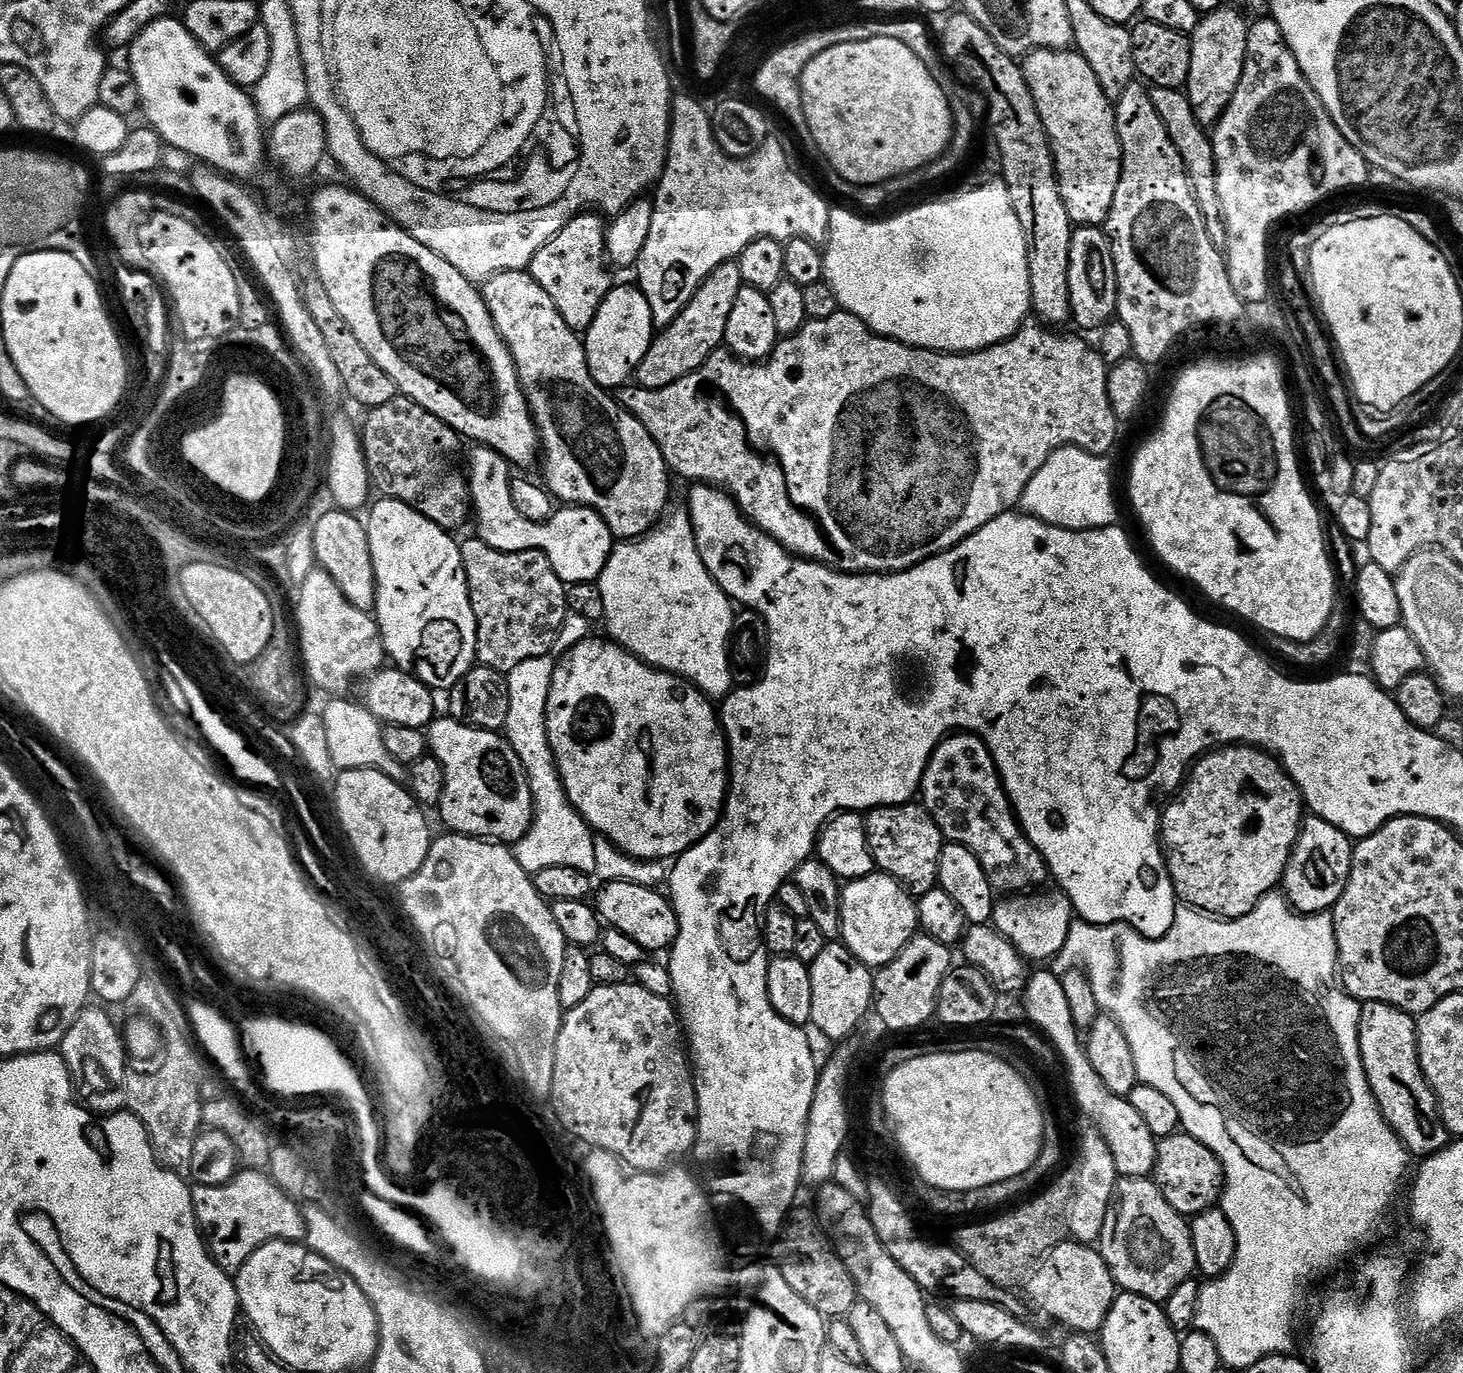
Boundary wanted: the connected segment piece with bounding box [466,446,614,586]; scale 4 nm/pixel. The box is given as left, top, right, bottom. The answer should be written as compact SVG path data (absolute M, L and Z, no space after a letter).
M476 446L473 449L472 461L469 464L467 461L466 468L470 473L472 512L478 539L486 542L486 546L494 546L494 550L503 552L538 550L546 554L546 558L550 558L550 566L554 566L554 574L562 578L565 586L599 581L614 547L612 531L604 519L593 508L574 504L557 507L545 524L530 522L530 518L518 514L518 506L514 506L511 483L488 484L488 476L504 476L510 471L508 459L498 455L493 448Z

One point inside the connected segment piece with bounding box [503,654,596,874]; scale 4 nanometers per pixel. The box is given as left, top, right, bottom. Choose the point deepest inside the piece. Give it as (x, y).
(559, 836)

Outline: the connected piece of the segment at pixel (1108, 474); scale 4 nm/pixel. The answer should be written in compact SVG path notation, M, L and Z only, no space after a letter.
M1060 448L1030 478L1019 507L1027 515L1059 528L1084 532L1087 528L1111 528L1116 520L1116 492L1112 489L1112 468L1103 456L1081 448Z

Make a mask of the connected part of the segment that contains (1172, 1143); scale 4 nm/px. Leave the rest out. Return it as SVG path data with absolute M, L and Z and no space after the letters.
M1181 1130L1173 1136L1163 1137L1156 1146L1156 1170L1154 1179L1162 1198L1174 1206L1178 1215L1191 1218L1217 1207L1224 1194L1224 1167L1210 1150L1202 1146L1198 1138Z

